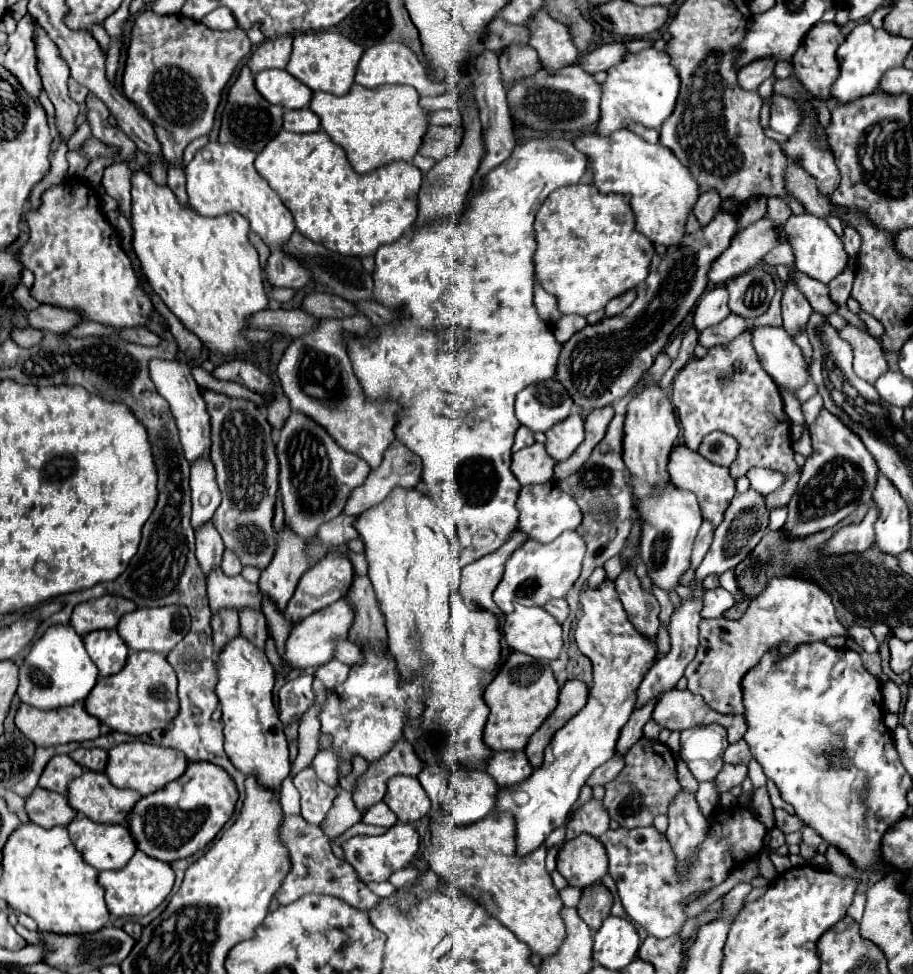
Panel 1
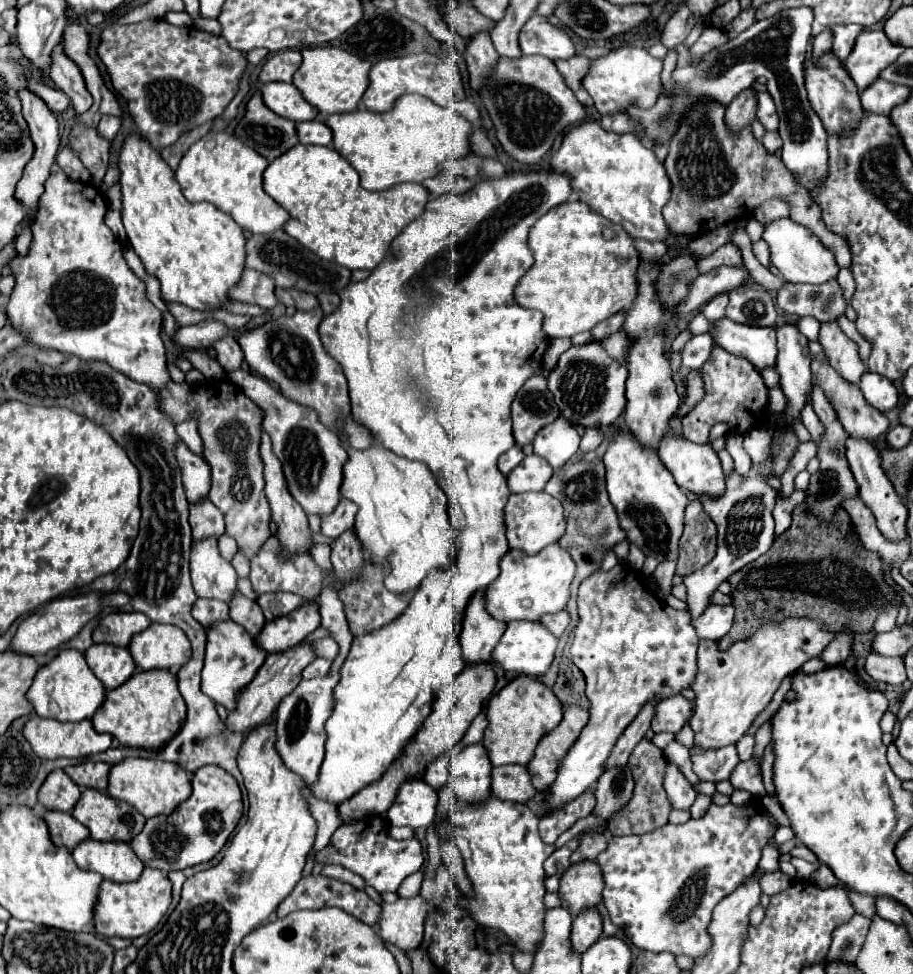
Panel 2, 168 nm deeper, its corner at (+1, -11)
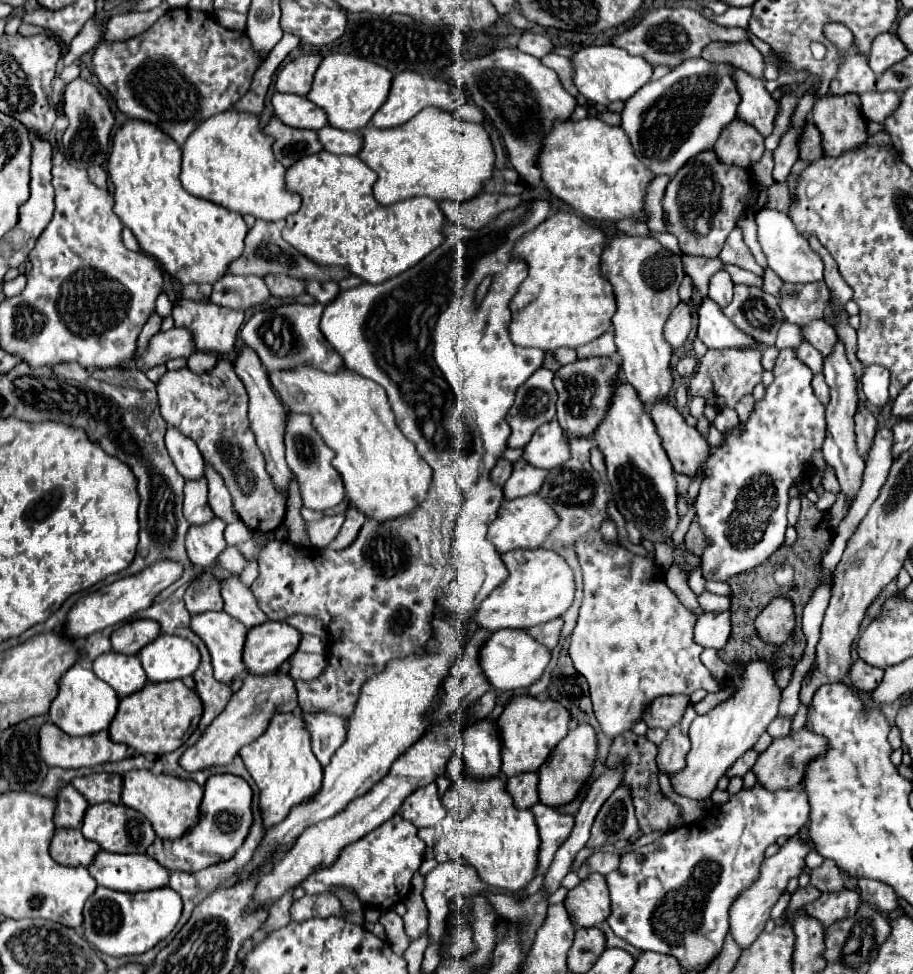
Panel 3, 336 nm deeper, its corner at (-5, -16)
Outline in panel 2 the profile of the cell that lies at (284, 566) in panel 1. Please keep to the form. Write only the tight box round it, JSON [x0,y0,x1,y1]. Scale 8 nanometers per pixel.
[259,429,313,555]

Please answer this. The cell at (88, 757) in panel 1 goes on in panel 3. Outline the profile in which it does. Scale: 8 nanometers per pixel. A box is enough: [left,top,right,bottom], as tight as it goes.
[71,772,123,804]

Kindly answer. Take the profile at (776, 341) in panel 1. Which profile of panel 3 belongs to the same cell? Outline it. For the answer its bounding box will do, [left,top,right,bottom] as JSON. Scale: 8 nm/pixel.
[697,300,765,350]

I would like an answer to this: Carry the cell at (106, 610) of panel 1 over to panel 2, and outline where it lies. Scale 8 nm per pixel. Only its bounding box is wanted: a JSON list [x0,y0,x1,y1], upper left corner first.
[93,613,151,647]

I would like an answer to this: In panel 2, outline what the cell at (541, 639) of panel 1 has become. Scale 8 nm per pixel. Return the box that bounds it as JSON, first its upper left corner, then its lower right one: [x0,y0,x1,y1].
[491,621,557,677]

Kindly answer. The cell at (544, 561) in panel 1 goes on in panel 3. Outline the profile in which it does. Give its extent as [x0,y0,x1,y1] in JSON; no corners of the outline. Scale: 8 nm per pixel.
[475,550,575,632]

